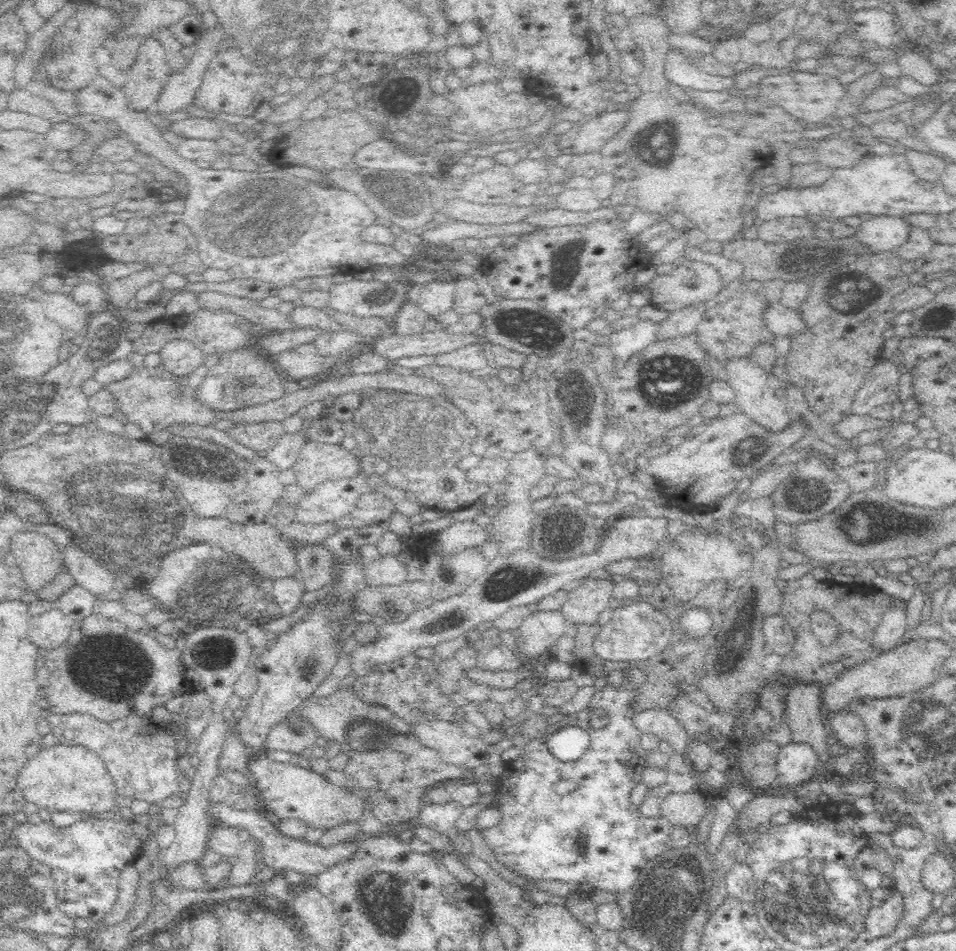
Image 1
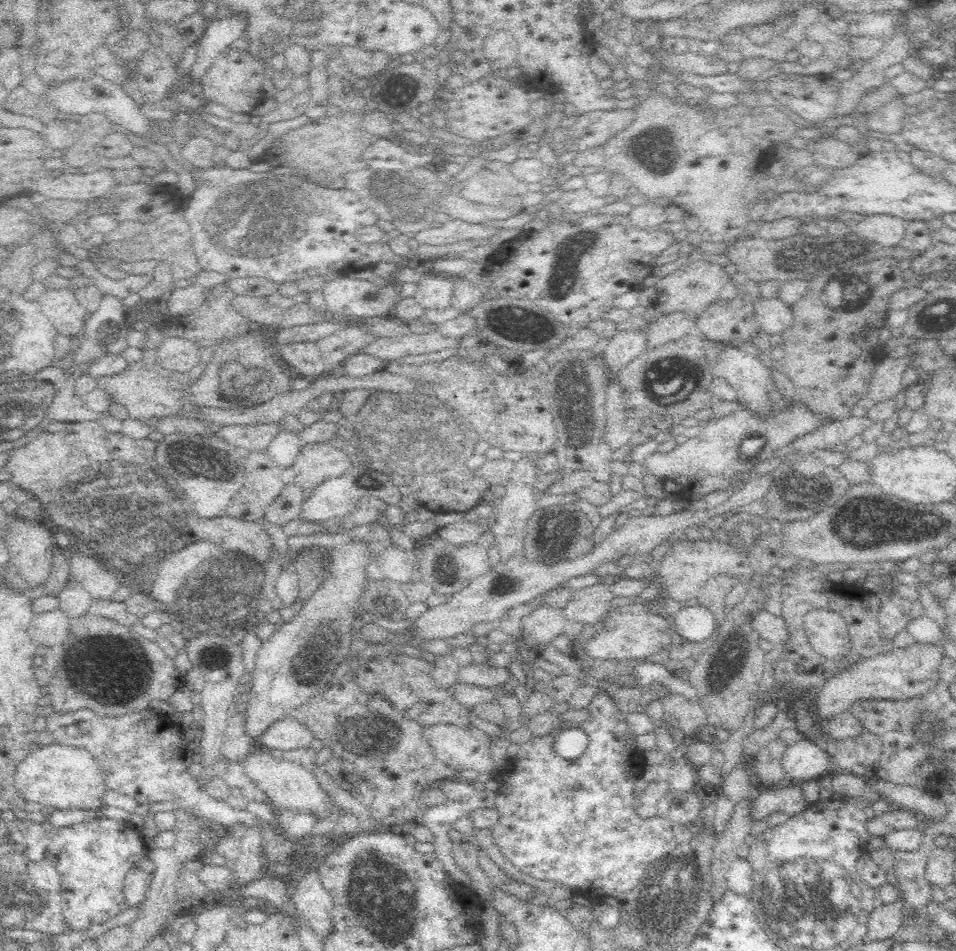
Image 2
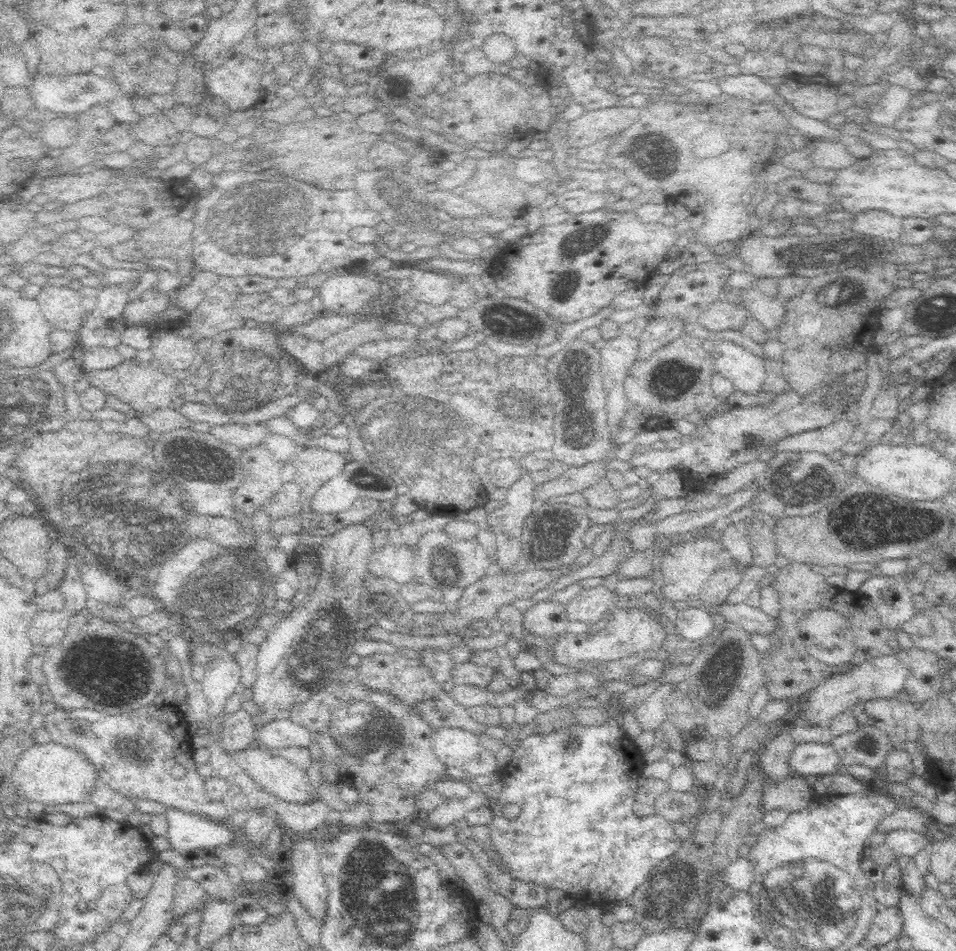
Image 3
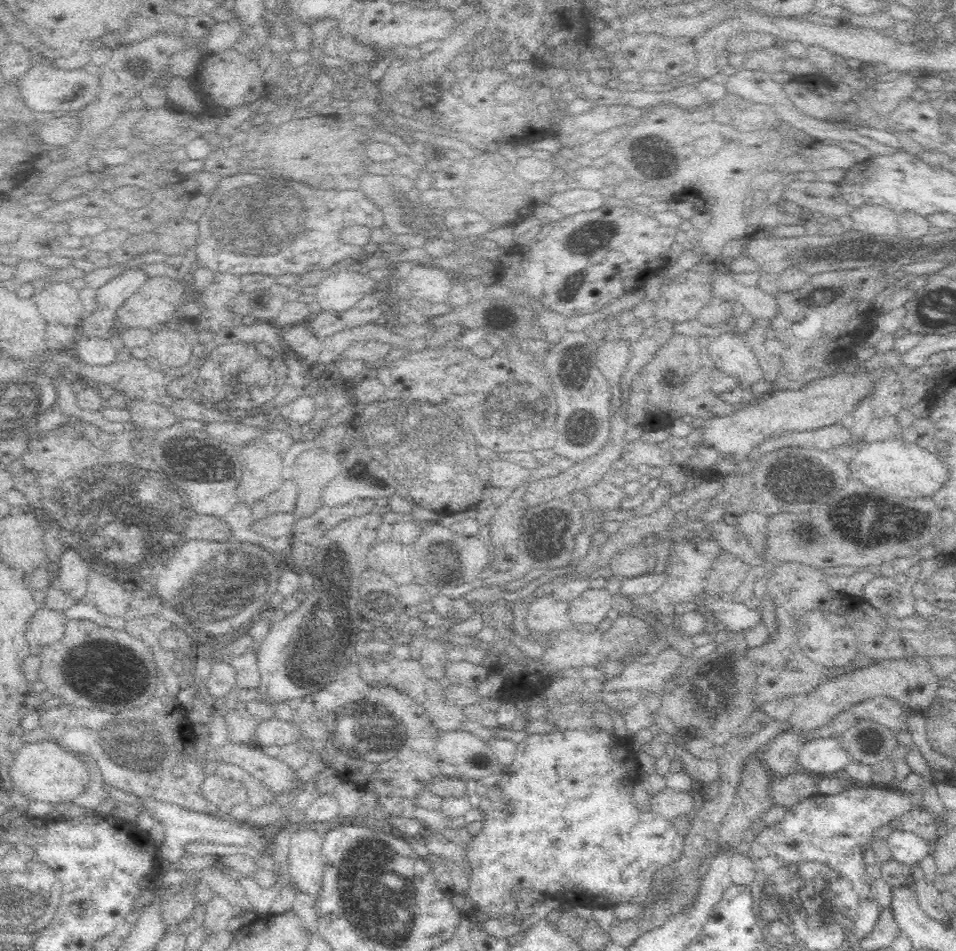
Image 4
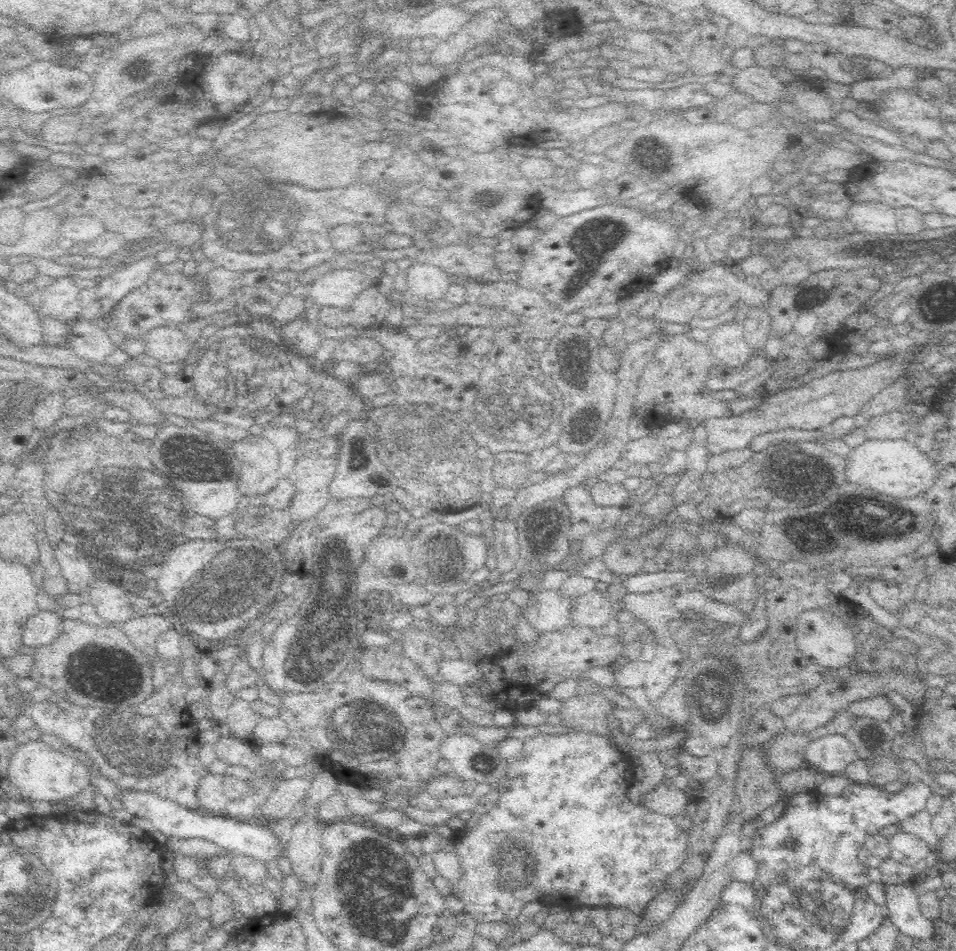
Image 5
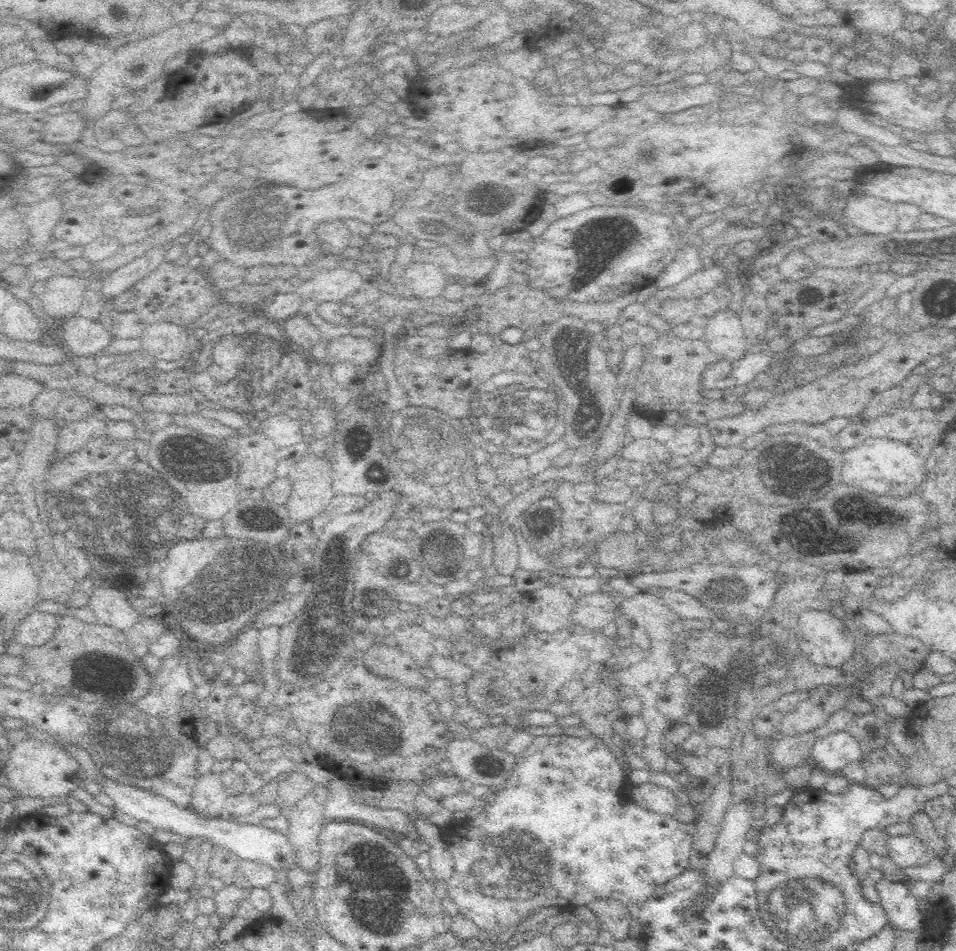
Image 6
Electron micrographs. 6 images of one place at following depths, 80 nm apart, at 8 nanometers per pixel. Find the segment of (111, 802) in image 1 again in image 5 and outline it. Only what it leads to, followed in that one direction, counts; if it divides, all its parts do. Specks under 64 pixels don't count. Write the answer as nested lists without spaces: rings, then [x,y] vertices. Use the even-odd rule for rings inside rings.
[[[36,740],[26,746],[20,746],[8,761],[8,779],[20,790],[22,796],[34,798],[34,800],[50,802],[74,796],[76,794],[74,790],[78,788],[76,784],[80,784],[84,776],[88,780],[88,770],[82,762],[76,762],[74,758],[68,758],[52,750],[48,744],[36,742]]]

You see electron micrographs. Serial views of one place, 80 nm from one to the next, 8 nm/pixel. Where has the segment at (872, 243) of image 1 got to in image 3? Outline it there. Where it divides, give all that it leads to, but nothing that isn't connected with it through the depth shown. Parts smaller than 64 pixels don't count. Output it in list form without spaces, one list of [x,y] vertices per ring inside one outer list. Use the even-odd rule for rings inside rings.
[[[866,210],[854,214],[852,230],[873,236],[879,242],[898,242],[902,234],[902,218],[896,218],[884,210]]]

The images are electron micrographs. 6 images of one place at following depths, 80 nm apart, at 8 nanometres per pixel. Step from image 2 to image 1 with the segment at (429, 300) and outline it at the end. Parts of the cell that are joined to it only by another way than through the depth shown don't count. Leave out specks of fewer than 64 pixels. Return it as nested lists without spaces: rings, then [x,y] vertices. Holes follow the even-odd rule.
[[[426,282],[426,284],[422,284],[418,306],[430,316],[442,314],[452,308],[454,292],[456,292],[456,288],[450,282]]]

